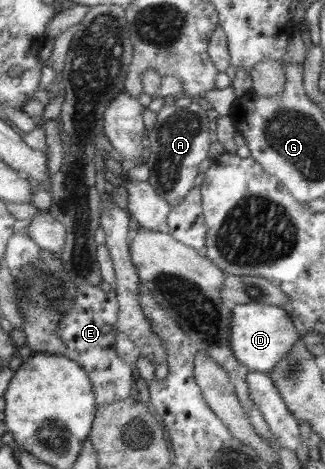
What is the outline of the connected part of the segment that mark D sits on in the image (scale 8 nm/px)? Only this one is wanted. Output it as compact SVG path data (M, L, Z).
M248 303L233 306L234 317L231 322L231 346L239 359L249 370L259 373L268 372L271 368L294 349L295 342L300 340L290 315L280 306L266 303Z

